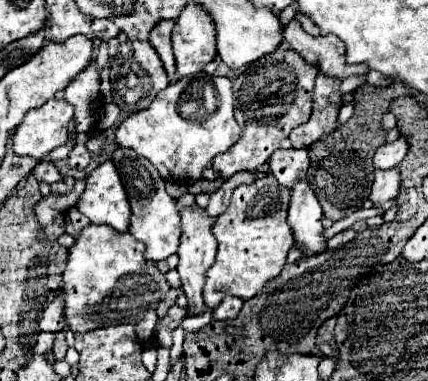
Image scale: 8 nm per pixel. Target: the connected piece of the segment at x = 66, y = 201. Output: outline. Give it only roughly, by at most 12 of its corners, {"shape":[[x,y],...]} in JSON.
{"shape":[[78,178],[72,192],[50,194],[34,210],[38,224],[50,224],[73,207],[84,192]]}

